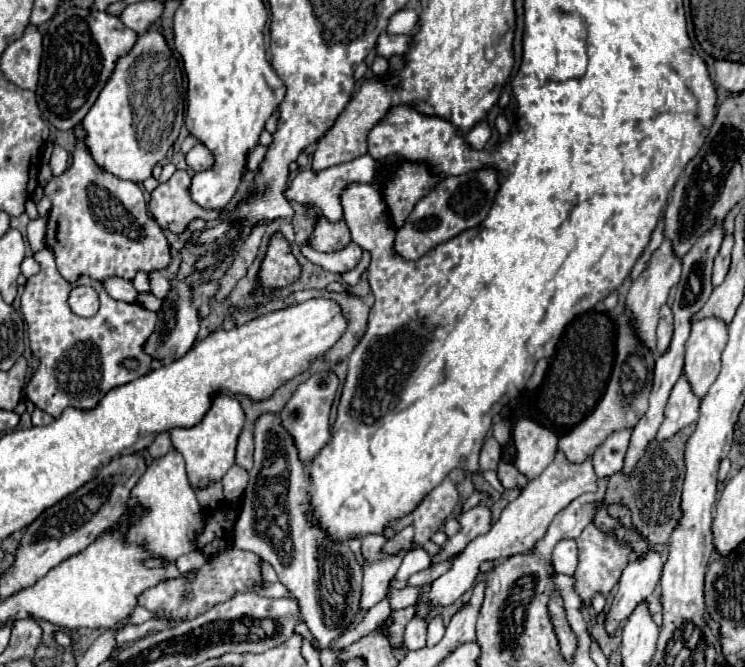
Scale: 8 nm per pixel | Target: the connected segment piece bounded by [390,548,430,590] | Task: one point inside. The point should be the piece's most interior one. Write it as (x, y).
(416, 560)

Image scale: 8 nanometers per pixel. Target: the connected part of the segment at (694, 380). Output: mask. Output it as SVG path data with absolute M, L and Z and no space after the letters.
M706 318L692 324L684 354L684 376L700 400L708 394L708 388L720 374L720 354L726 340L728 328L716 318Z

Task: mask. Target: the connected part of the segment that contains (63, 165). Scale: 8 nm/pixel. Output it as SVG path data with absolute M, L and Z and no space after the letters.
M62 146L54 148L50 158L50 168L52 168L52 176L60 176L68 168L68 152Z

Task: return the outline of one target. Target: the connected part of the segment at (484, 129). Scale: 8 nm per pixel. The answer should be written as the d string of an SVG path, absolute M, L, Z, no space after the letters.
M482 120L482 122L476 124L472 130L468 130L464 138L466 138L466 142L468 142L472 148L484 150L484 148L486 148L486 142L488 142L488 138L490 138L490 134L492 134L490 124L488 124L486 120Z

